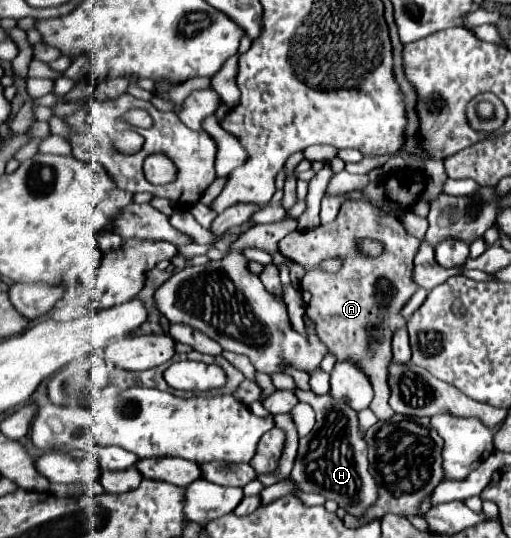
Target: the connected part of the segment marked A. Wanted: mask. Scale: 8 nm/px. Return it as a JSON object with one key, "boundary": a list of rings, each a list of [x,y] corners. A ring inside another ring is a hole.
{"boundary":[[[346,201],[342,203],[340,213],[332,223],[320,225],[310,233],[288,233],[278,243],[278,251],[282,255],[306,269],[302,287],[312,293],[312,301],[306,305],[306,313],[316,323],[318,337],[330,349],[336,361],[354,361],[354,365],[358,365],[358,369],[370,377],[370,383],[374,387],[370,409],[382,421],[394,415],[388,405],[388,367],[392,363],[390,339],[394,335],[394,329],[406,327],[406,319],[400,315],[400,311],[406,301],[410,301],[410,297],[418,291],[418,285],[412,279],[418,245],[420,239],[410,237],[399,218],[382,213],[378,207],[366,201]],[[358,237],[382,241],[384,253],[376,259],[358,255],[354,245]],[[330,257],[344,259],[344,267],[334,275],[316,269],[320,261]]]}

